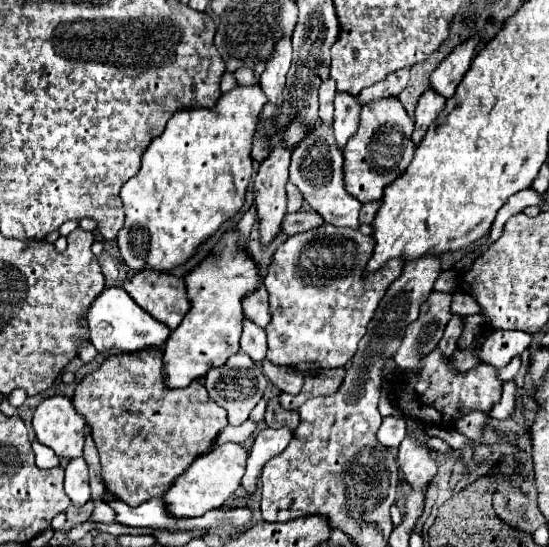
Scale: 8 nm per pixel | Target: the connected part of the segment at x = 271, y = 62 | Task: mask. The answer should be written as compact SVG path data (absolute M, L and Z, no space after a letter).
M280 36L274 44L274 50L266 62L266 70L260 76L260 88L266 94L268 102L262 110L262 118L274 118L278 114L278 106L282 104L282 86L286 80L286 72L292 60L292 36Z

